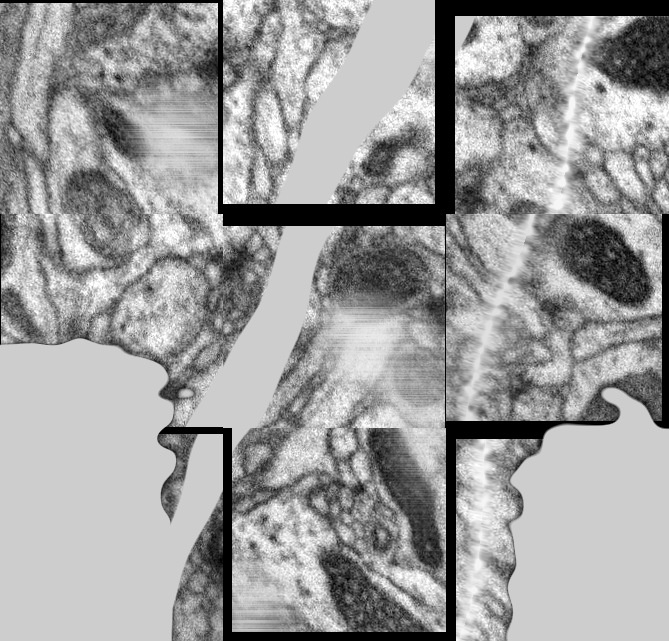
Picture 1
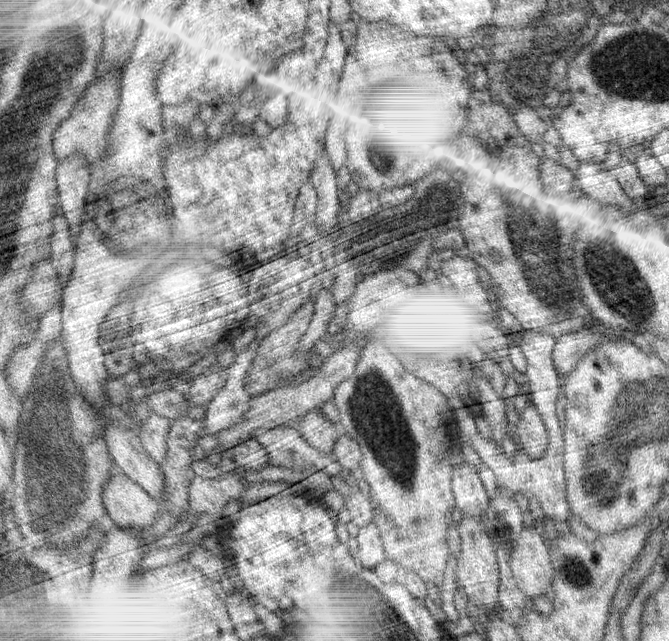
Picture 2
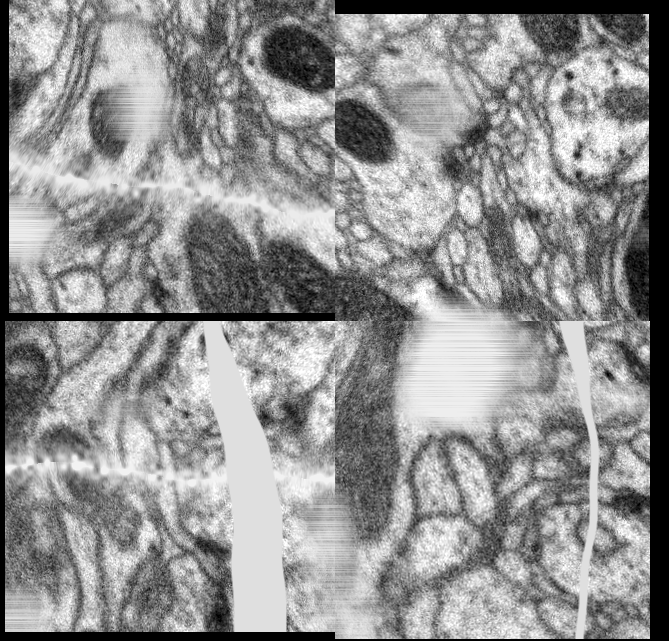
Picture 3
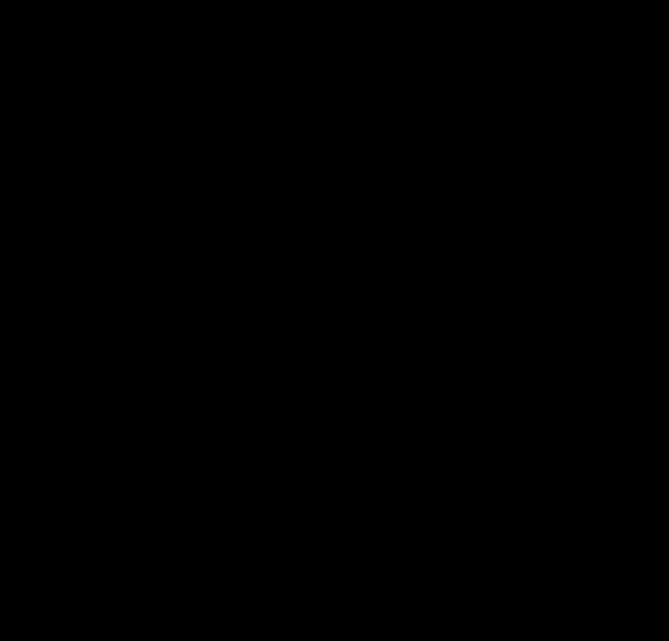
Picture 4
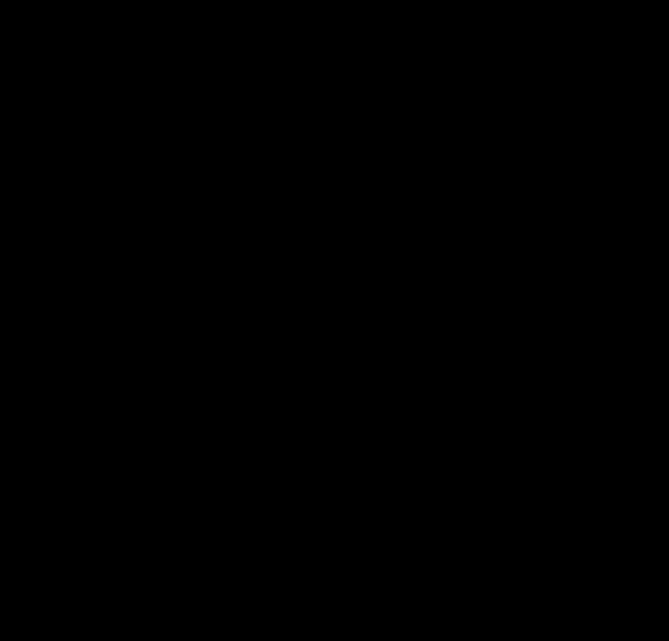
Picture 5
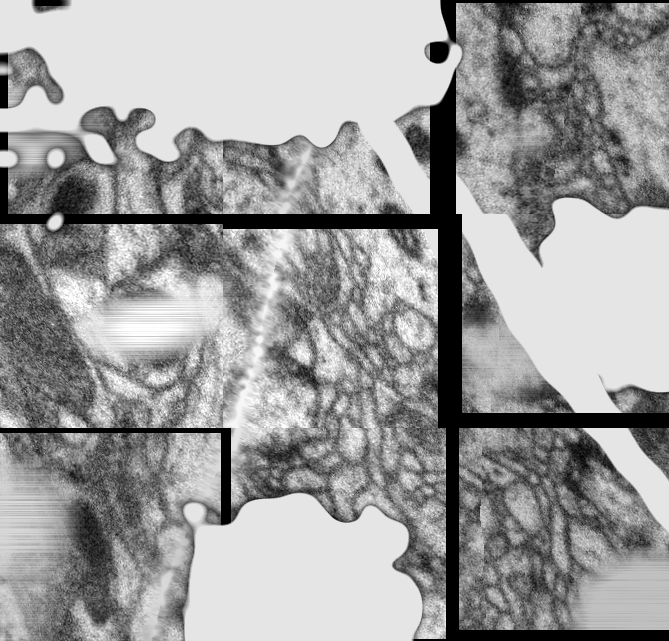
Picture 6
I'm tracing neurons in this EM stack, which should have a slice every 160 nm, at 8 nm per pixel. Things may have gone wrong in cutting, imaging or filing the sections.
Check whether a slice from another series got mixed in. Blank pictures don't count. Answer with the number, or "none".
none

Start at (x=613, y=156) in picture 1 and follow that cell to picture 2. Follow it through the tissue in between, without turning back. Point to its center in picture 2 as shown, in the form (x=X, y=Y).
(x=599, y=184)

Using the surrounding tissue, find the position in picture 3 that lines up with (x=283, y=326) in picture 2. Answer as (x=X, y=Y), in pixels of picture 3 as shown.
(x=596, y=324)

